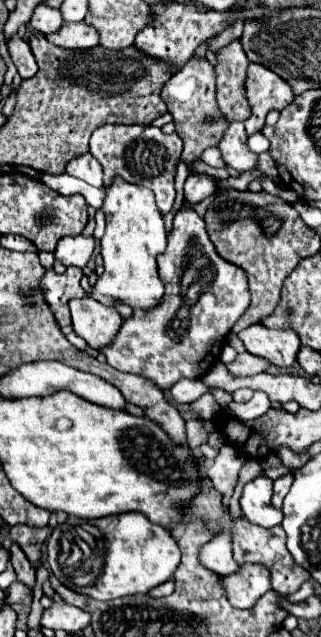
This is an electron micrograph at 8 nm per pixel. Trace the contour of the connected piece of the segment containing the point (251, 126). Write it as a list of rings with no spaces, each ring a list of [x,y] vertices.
[[[249,63],[245,87],[253,111],[251,117],[245,121],[245,129],[249,135],[263,129],[269,111],[283,111],[295,99],[289,83],[285,83],[277,73],[269,71],[267,67],[259,67],[257,63]]]

